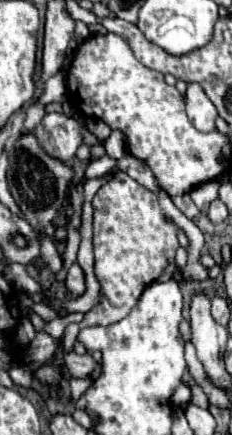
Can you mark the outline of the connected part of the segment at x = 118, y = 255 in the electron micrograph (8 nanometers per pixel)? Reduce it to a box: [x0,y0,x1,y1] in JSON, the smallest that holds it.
[64,171,178,379]

